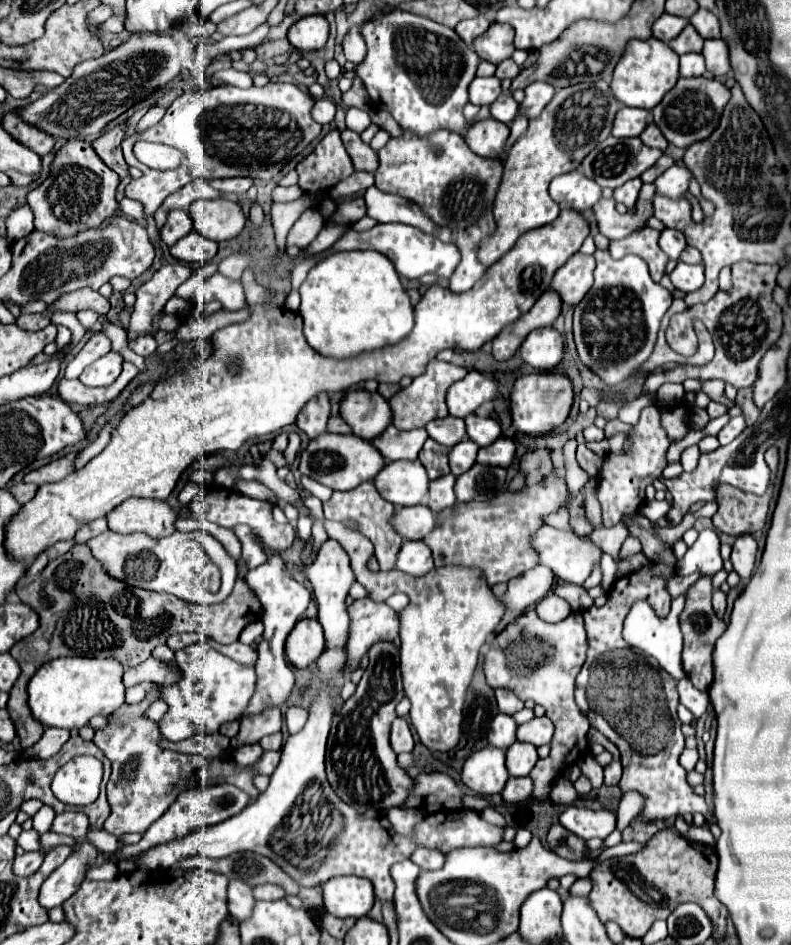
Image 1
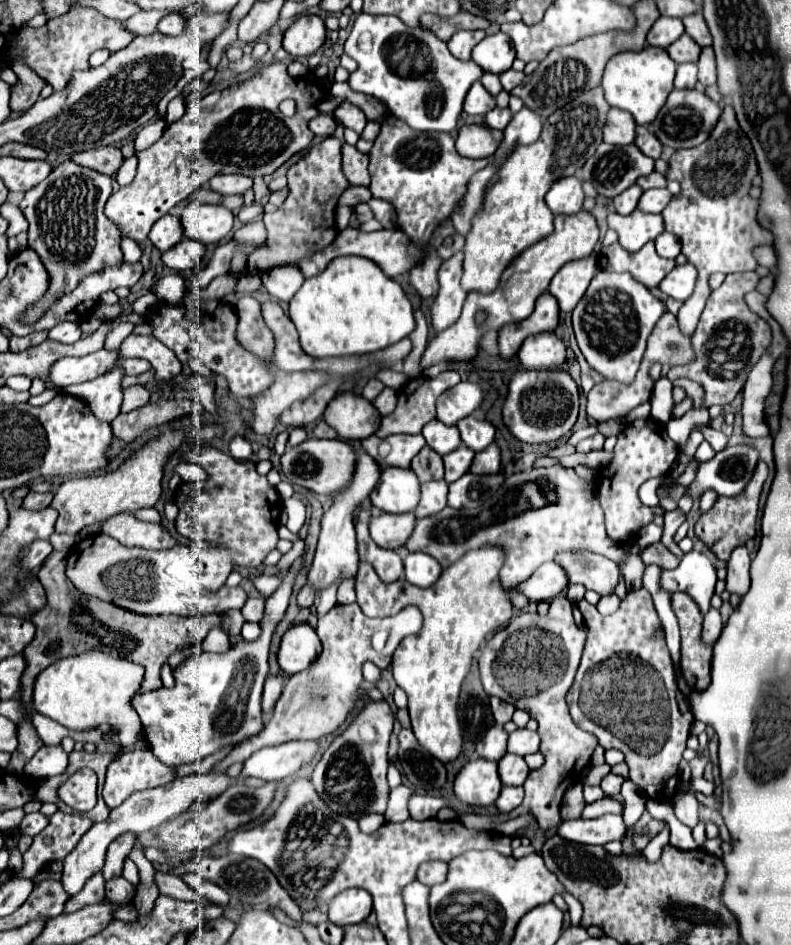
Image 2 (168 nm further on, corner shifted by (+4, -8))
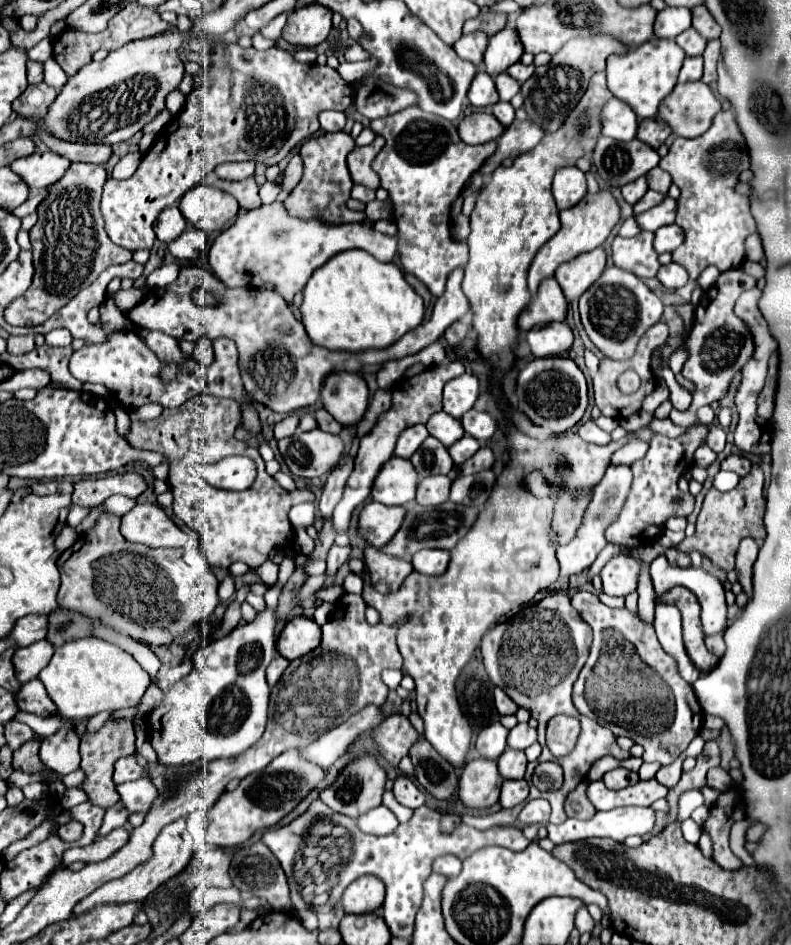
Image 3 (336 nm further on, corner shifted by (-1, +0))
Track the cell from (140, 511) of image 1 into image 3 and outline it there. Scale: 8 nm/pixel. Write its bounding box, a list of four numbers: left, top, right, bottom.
[121,503,187,547]

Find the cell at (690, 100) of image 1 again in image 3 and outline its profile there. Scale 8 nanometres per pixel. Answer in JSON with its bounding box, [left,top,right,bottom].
[659,81,721,137]

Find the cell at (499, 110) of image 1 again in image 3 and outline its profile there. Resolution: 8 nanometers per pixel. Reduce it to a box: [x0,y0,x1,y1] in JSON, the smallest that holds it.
[491,101,515,127]

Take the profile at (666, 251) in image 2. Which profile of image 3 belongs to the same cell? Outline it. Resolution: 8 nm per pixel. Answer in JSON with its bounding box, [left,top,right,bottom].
[653,225,685,253]

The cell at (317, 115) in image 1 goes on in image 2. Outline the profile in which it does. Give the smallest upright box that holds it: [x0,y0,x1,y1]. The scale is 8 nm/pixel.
[308,113,336,137]

